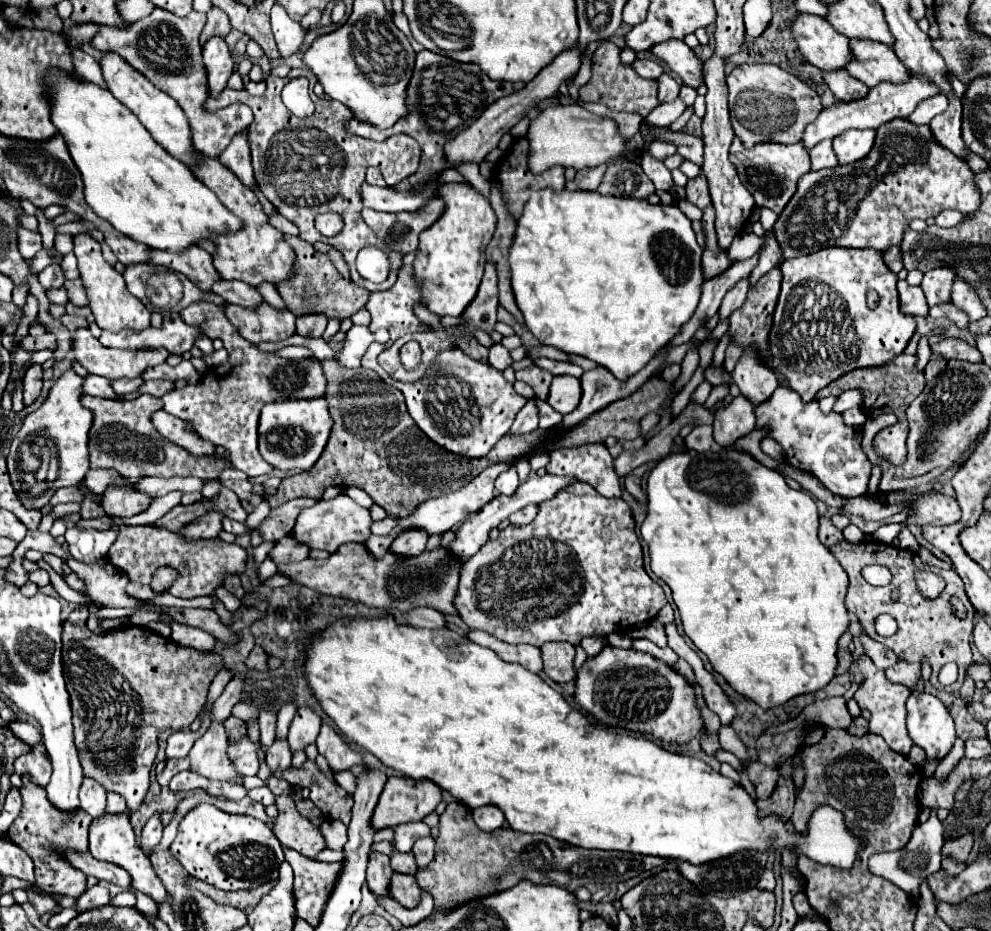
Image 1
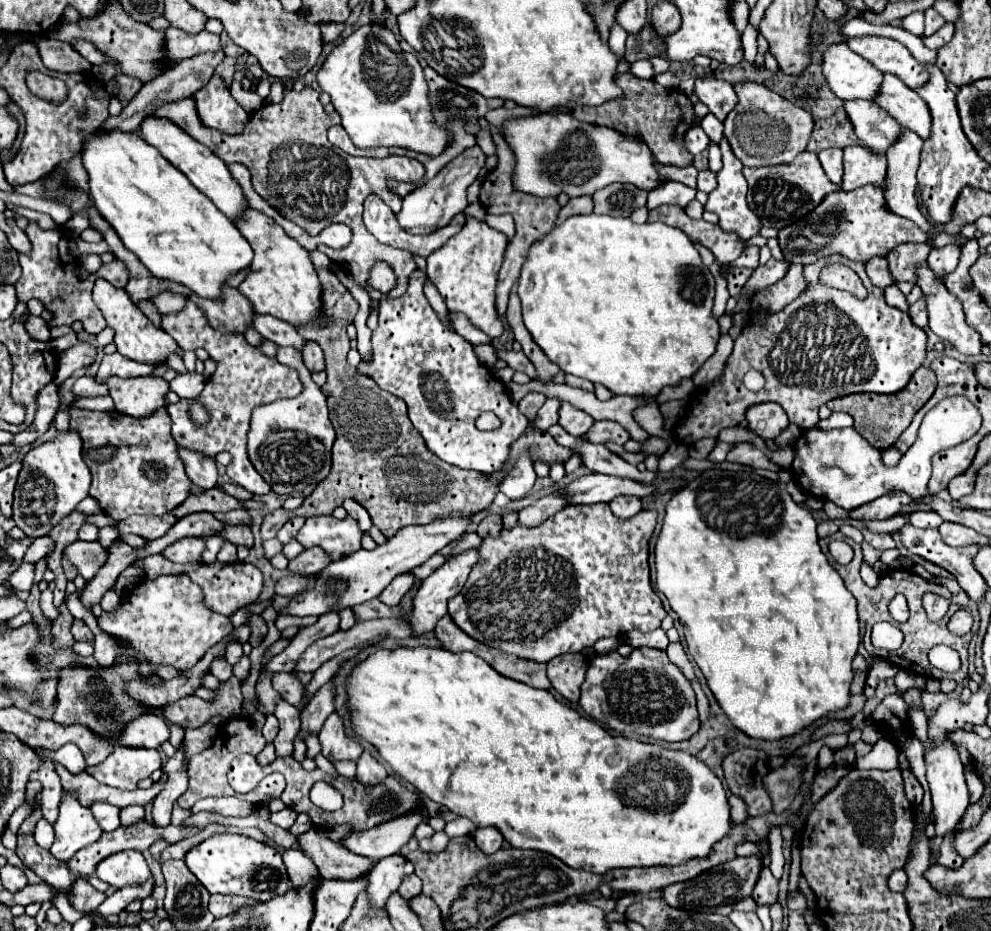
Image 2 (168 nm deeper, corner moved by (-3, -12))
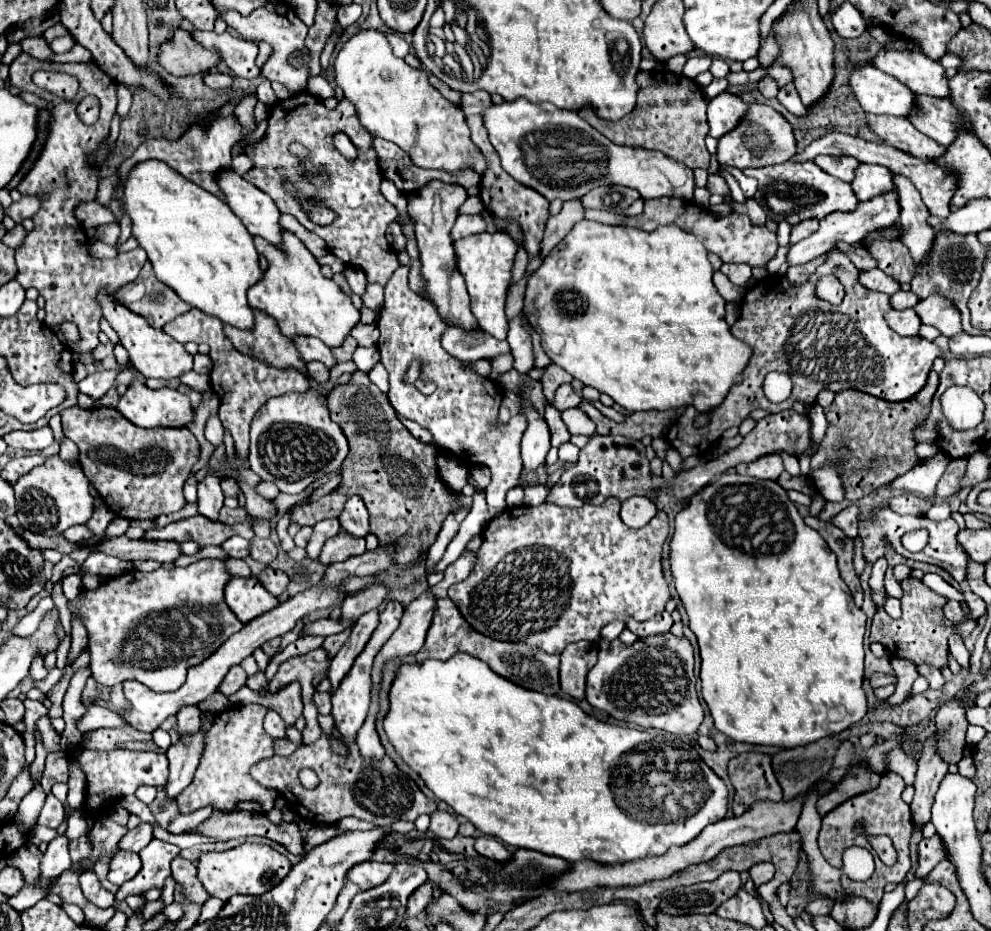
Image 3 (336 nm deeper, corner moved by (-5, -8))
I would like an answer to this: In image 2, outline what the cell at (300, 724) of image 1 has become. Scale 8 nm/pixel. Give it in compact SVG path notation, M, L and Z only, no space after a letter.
M333 682L323 684L315 692L315 696L307 704L305 712L301 712L301 734L303 734L303 738L309 732L319 732L321 730L323 722L327 720L327 716L335 710L333 700L335 700L335 686L333 686Z

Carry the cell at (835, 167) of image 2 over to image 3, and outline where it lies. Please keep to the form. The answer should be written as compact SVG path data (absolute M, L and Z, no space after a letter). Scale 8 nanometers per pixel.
M817 156L815 158L817 166L823 168L827 174L843 180L843 182L851 182L855 176L855 168L857 168L857 160L853 160L851 156Z

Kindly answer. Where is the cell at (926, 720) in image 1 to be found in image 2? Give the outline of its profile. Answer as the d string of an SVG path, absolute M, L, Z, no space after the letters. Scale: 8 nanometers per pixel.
M951 740L935 746L925 748L925 766L927 766L927 780L931 786L931 798L933 798L933 824L935 834L945 836L947 832L955 832L957 824L961 822L967 806L969 806L969 790L963 776L963 764L959 760L959 754Z

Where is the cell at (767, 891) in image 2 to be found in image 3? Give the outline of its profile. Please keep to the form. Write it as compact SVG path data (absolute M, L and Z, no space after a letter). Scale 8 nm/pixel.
M761 862L761 864L755 864L751 870L749 870L755 886L761 886L763 882L769 882L775 874L775 866L771 862Z

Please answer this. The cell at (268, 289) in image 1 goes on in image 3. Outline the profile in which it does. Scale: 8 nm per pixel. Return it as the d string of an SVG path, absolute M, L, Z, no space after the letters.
M313 388L267 400L251 422L249 466L261 480L273 482L285 494L299 494L313 482L339 472L347 452L345 434L329 418L325 396Z

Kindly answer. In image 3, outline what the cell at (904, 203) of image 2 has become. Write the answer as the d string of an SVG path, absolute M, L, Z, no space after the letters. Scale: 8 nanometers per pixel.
M897 188L883 192L867 202L859 202L857 208L853 212L831 212L821 220L821 226L815 234L811 234L809 238L797 242L791 246L789 254L787 254L787 264L795 266L795 264L805 264L817 256L823 256L825 252L829 252L831 248L837 246L837 242L847 242L847 244L857 244L861 242L869 232L877 230L877 228L885 228L891 226L899 220L899 200L897 200Z

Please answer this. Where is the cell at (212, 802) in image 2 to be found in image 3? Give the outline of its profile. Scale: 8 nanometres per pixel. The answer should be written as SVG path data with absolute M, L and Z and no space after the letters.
M203 806L203 808L195 810L195 812L191 812L191 814L179 814L179 816L175 816L171 820L171 824L169 824L169 832L173 832L175 835L193 832L203 820L209 818L211 810L213 810L211 806Z

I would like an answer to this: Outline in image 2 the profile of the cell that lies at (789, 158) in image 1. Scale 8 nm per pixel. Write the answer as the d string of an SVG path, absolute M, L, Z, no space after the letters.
M801 152L793 164L743 168L743 174L749 182L749 208L759 216L763 226L771 226L777 230L799 222L801 218L811 214L813 208L819 206L821 200L825 200L825 196L841 190L837 184L831 184L831 180L827 180L819 158L811 152Z

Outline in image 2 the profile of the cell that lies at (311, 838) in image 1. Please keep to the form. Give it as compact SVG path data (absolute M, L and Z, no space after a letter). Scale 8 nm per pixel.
M311 828L307 834L301 834L299 844L325 880L357 880L367 876L375 864L365 856L349 852L339 842L331 842L321 828Z

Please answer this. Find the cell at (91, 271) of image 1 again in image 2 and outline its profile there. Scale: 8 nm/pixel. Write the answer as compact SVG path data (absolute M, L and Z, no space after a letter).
M97 280L95 288L93 288L93 302L105 316L107 326L111 326L115 330L115 344L117 344L119 354L123 354L131 360L137 360L141 364L151 364L157 368L167 362L169 354L177 352L177 342L161 328L155 328L155 324L129 300L125 290L119 290L105 280Z

